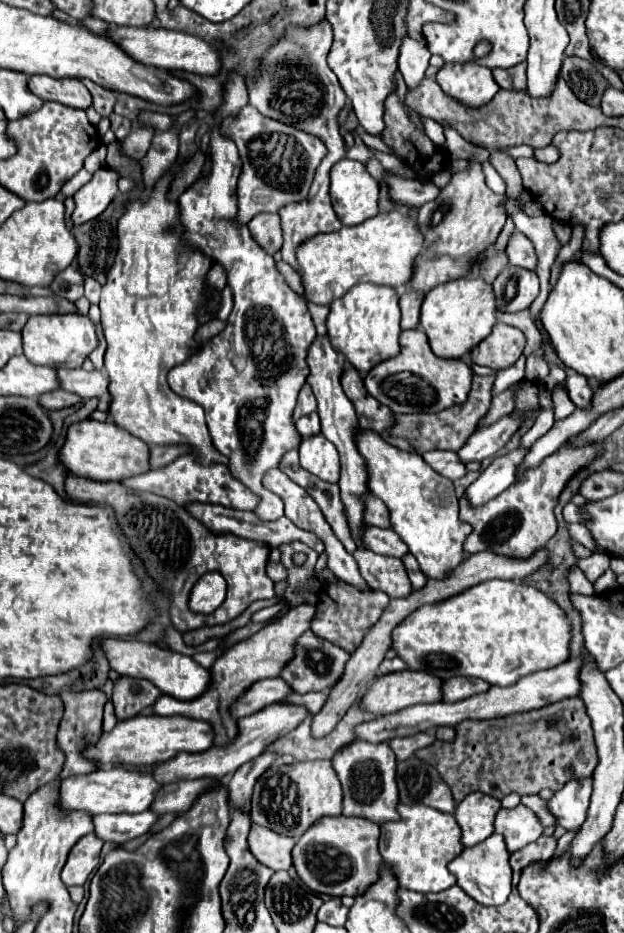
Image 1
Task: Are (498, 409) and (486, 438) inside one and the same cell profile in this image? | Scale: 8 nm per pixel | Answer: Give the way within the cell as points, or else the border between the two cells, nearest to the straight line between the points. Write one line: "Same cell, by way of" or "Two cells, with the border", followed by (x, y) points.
Two cells, with the border (477, 429), (482, 429), (483, 427), (491, 426), (492, 424), (495, 424), (498, 420), (500, 420), (500, 418), (511, 415)

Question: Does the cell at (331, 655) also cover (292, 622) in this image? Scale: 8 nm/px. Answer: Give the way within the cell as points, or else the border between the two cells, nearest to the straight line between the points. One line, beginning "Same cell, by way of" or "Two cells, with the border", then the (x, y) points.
Two cells, with the border (280, 677), (283, 665), (293, 656), (293, 647), (298, 636), (311, 629)

